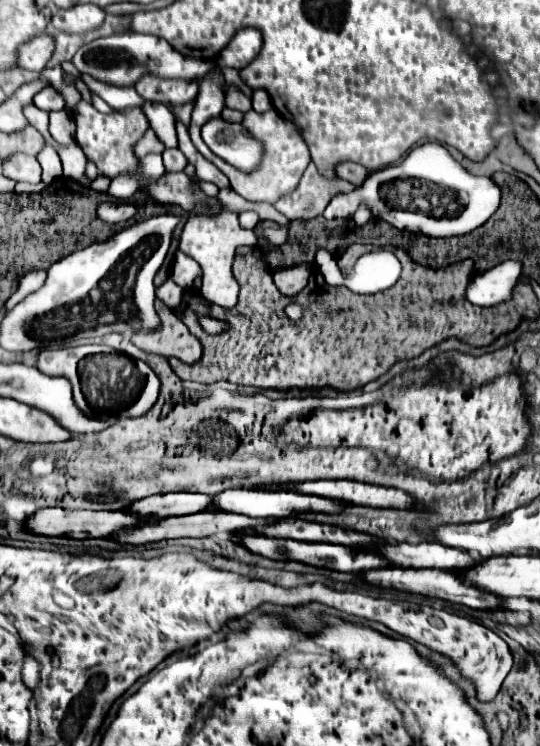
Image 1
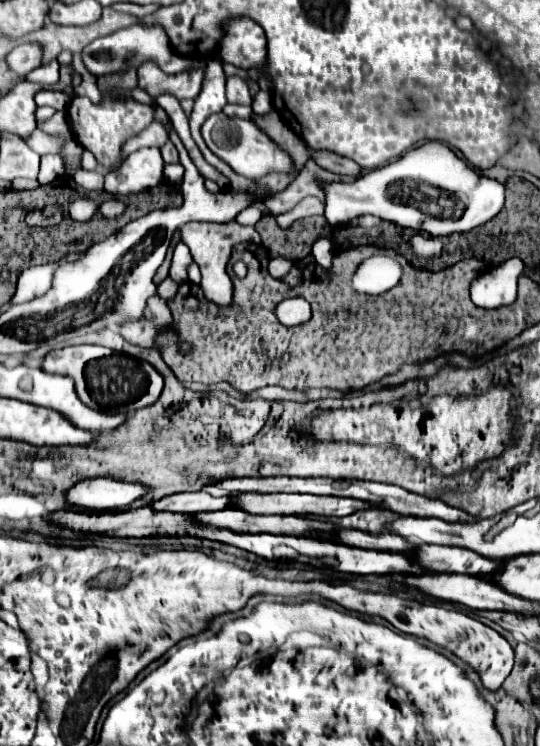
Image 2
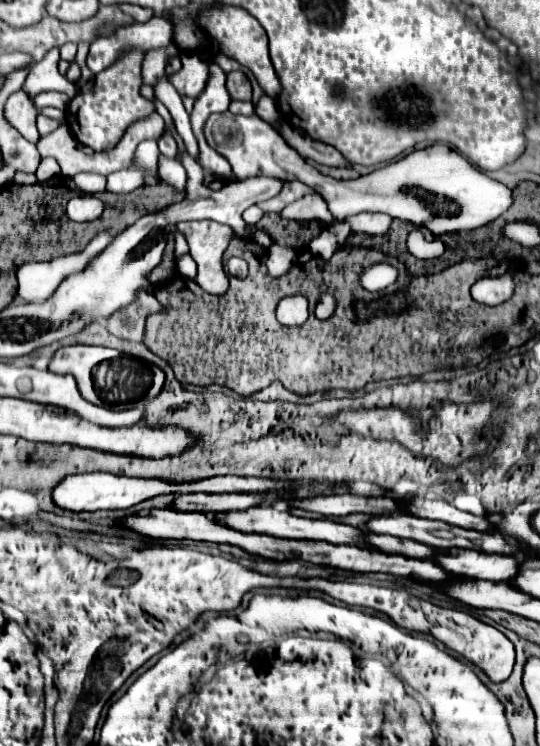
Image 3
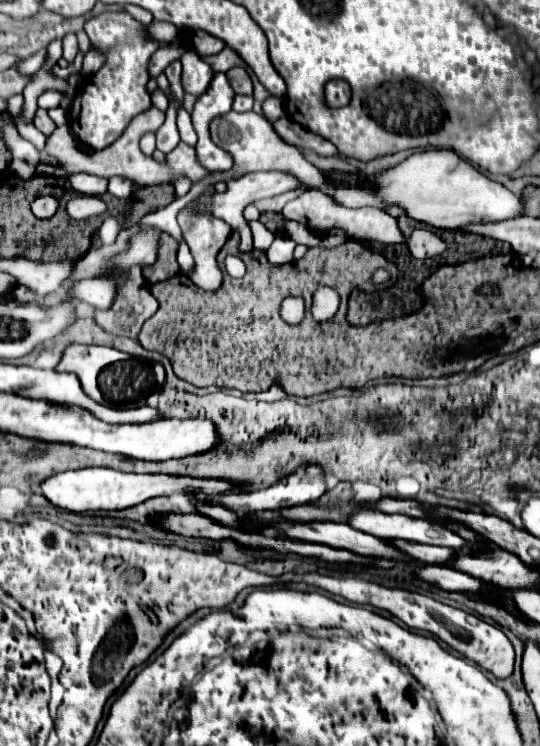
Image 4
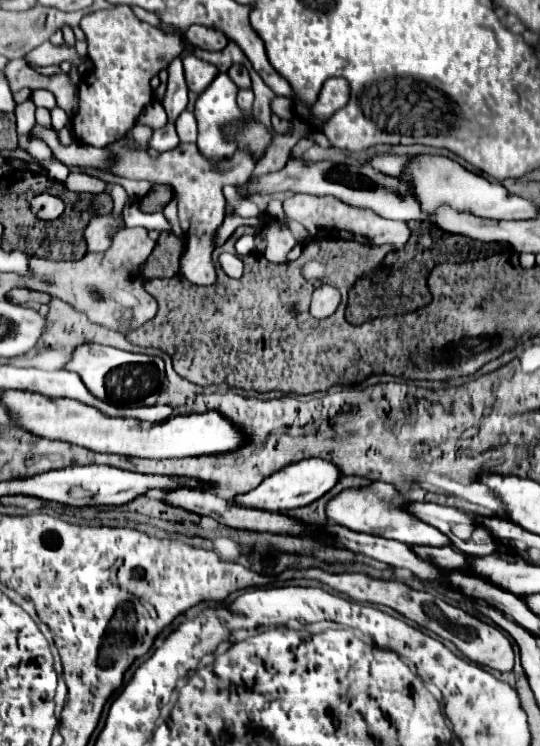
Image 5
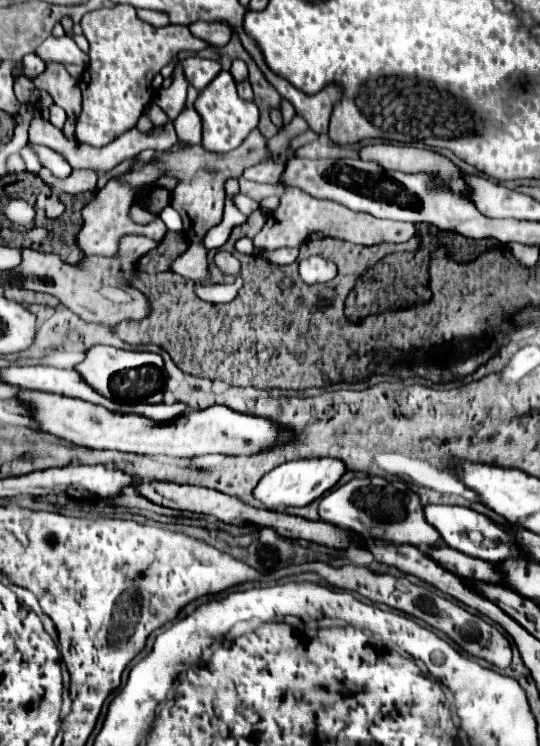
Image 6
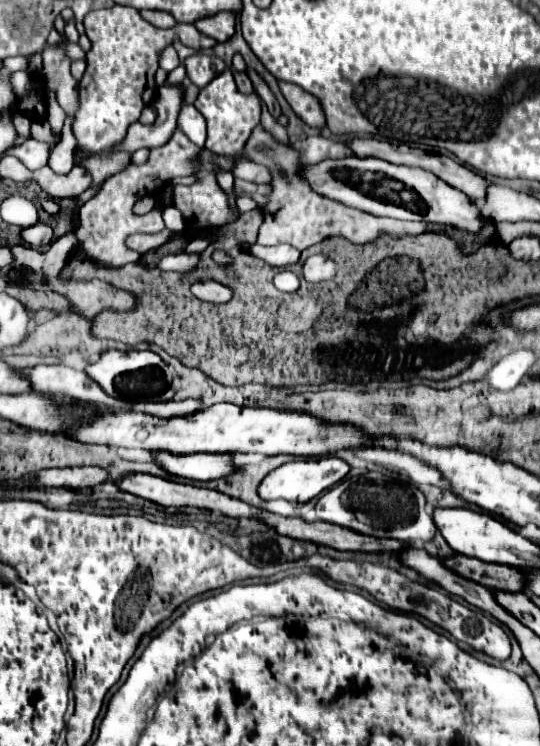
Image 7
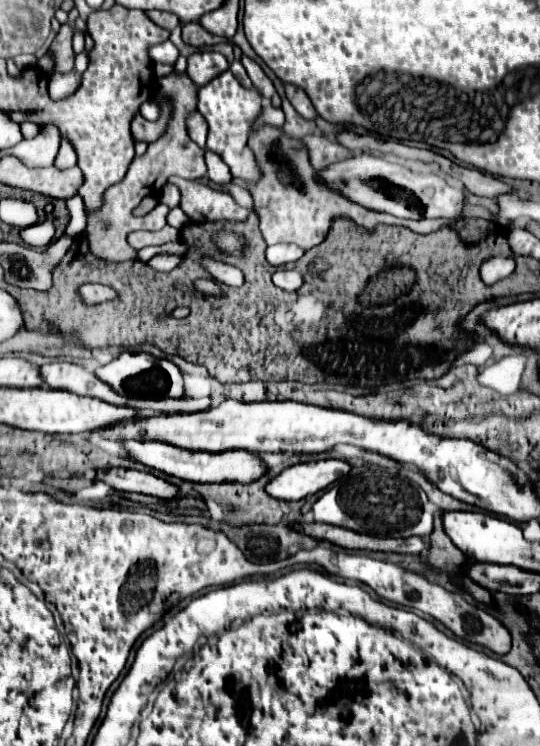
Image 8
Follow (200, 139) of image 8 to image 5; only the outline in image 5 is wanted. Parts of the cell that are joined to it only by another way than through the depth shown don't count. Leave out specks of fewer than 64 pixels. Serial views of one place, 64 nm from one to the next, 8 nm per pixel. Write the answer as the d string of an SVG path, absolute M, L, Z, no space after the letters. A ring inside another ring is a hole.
M184 110L178 120L176 120L176 130L178 130L178 136L180 136L180 142L196 142L196 134L198 134L198 128L196 128L196 118L192 112Z

